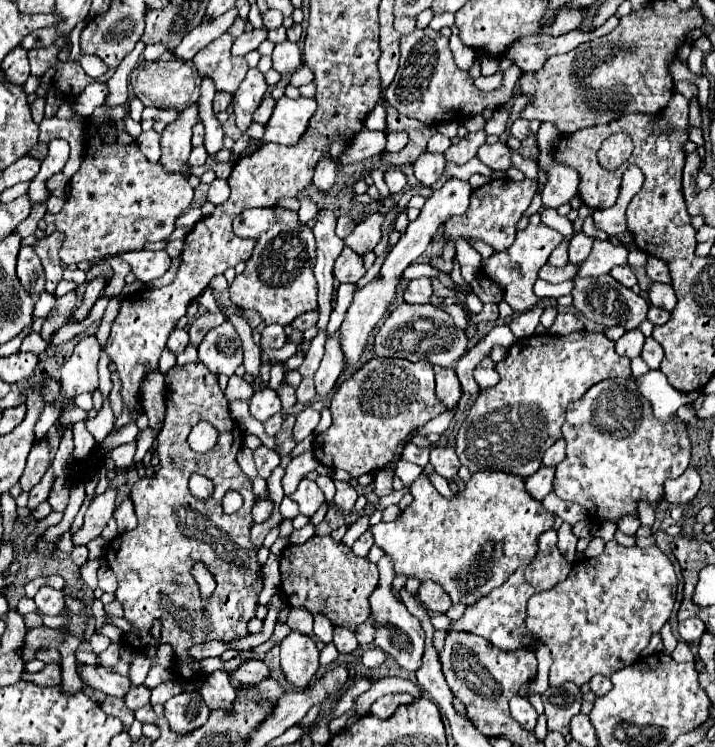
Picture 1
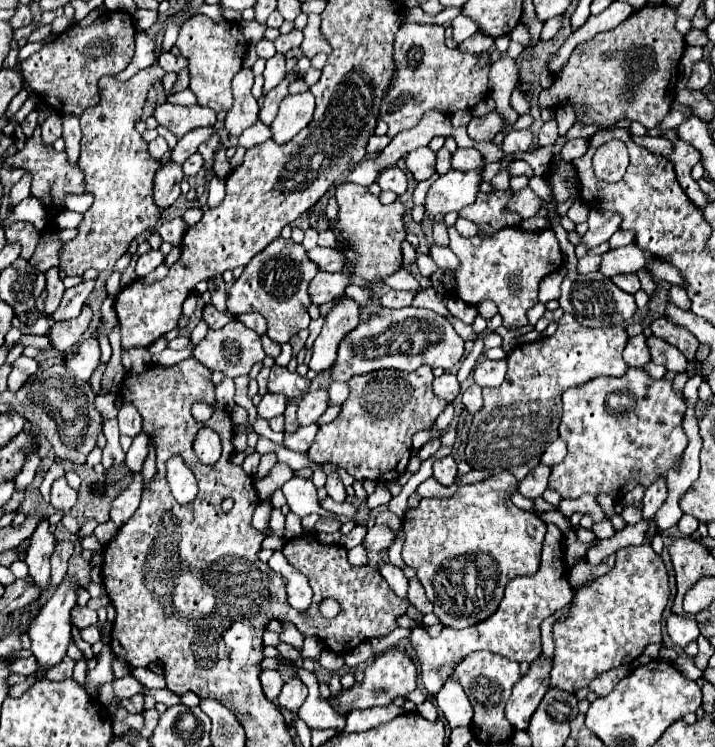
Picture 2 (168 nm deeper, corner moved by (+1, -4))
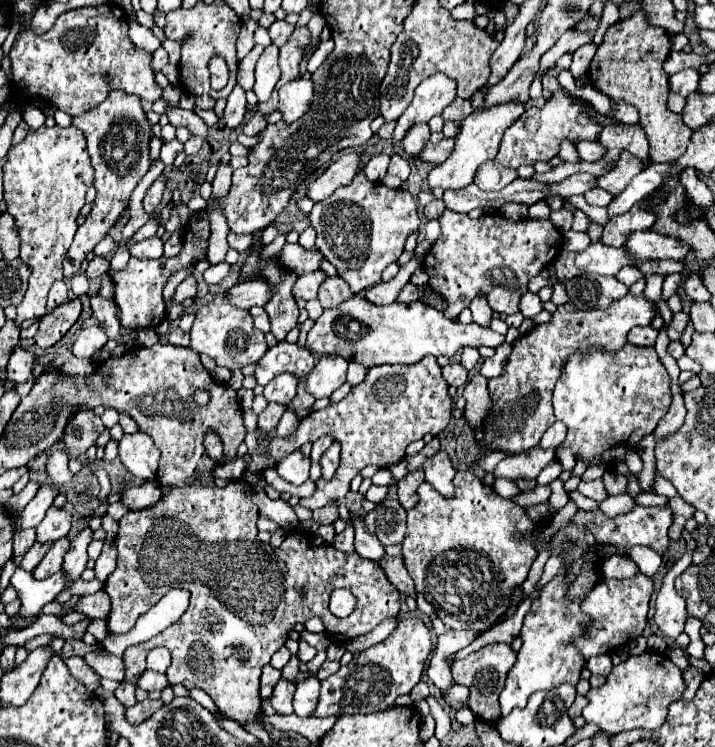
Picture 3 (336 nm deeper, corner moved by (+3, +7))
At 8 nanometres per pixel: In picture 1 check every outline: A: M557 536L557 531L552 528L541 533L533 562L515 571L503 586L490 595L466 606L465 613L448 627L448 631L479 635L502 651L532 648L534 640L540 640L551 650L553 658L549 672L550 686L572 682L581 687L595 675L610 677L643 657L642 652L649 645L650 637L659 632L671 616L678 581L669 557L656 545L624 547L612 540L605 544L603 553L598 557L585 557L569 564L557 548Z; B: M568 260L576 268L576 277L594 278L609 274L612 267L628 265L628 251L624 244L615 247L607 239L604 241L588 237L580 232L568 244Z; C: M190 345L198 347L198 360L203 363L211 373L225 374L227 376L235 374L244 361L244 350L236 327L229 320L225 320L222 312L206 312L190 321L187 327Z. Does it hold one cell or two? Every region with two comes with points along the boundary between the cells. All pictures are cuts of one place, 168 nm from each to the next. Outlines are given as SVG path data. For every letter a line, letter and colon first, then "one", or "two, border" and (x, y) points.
A: two, border (572, 564), (562, 581), (538, 590), (527, 601), (524, 622), (534, 639)
B: two, border (593, 238), (590, 252), (577, 264)
C: two, border (226, 320), (212, 327), (204, 335), (198, 346)

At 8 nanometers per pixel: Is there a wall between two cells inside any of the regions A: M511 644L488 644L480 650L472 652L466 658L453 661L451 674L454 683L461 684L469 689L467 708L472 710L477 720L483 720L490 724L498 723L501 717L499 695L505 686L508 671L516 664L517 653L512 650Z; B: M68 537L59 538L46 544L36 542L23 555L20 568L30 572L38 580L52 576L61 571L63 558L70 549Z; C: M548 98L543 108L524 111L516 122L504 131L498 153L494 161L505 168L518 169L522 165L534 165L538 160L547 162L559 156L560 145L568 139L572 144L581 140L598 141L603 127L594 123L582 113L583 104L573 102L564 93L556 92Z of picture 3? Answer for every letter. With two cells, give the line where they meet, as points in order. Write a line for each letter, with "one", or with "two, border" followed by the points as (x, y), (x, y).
A: one
B: two, border (53, 541), (42, 557), (30, 572)
C: one

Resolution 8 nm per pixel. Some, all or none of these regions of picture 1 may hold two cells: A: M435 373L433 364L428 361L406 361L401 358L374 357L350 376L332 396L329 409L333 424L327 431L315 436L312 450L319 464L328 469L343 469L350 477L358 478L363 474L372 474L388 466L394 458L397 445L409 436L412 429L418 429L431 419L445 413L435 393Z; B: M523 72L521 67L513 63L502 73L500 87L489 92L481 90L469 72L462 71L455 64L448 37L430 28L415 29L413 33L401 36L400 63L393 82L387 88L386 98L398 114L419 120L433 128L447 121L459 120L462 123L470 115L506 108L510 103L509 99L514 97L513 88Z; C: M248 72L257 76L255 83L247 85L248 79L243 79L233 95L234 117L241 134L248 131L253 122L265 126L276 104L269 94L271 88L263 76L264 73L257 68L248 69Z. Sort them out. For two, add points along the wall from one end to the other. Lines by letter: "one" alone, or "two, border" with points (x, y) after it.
A: one
B: one
C: two, border (268, 92), (251, 115), (254, 121)

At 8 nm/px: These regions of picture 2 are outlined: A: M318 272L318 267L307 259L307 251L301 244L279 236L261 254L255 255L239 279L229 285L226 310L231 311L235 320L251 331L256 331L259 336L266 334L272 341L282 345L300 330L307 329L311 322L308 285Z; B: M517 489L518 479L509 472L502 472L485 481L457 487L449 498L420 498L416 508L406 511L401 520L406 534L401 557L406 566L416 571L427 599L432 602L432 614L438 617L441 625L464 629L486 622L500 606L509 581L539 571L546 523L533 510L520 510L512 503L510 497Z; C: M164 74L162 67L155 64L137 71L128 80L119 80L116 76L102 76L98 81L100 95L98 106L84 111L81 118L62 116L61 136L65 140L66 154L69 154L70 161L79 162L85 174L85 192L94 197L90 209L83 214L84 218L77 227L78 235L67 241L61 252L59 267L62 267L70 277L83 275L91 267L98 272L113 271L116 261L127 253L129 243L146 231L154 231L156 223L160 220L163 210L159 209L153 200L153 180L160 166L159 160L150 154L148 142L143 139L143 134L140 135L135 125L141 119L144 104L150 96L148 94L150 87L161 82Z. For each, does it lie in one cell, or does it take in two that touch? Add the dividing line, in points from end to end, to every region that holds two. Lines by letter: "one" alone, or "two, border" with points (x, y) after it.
A: two, border (235, 316), (248, 311), (257, 312), (266, 322), (266, 333)
B: one
C: two, border (79, 118), (81, 136), (78, 160)

